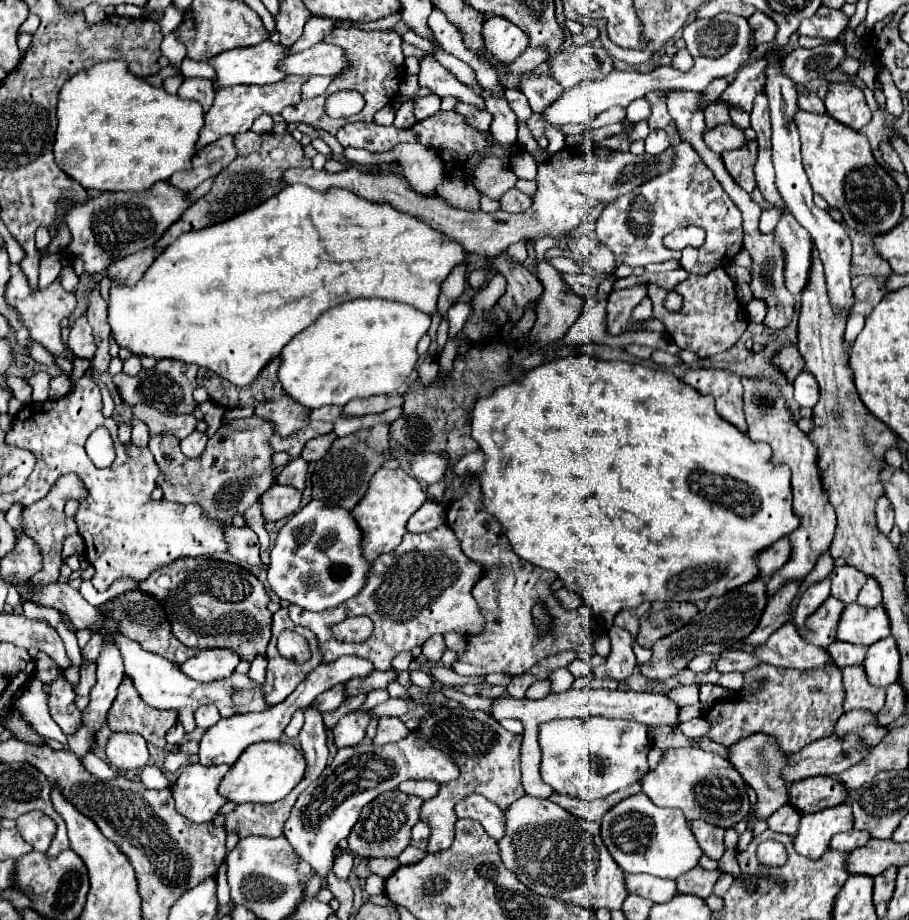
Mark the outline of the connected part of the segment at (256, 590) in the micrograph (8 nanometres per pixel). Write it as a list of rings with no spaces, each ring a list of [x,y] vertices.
[[[210,556],[180,558],[150,574],[150,578],[140,582],[140,590],[162,604],[172,634],[184,646],[198,650],[230,648],[246,662],[252,662],[256,656],[266,656],[272,626],[272,614],[268,610],[270,596],[250,570]]]

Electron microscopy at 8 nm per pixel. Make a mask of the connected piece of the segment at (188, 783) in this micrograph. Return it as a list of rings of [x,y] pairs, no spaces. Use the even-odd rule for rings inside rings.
[[[188,764],[182,768],[170,792],[176,800],[178,812],[192,822],[212,822],[226,798],[218,794],[218,784],[230,766],[202,766]]]

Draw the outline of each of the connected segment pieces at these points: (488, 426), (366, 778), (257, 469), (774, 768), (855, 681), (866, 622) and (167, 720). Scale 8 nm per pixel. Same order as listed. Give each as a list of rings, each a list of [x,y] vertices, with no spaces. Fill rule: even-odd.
[[[586,354],[546,362],[530,370],[522,382],[516,382],[514,386],[502,386],[490,398],[480,398],[474,404],[472,438],[486,454],[486,464],[480,478],[484,506],[506,526],[506,536],[510,538],[514,552],[522,560],[558,574],[558,578],[564,582],[564,588],[556,590],[556,598],[566,610],[578,608],[584,600],[584,604],[594,610],[594,616],[606,622],[606,628],[612,626],[612,620],[620,610],[638,608],[646,600],[698,602],[712,596],[722,596],[734,588],[754,582],[760,578],[754,556],[772,546],[778,538],[788,536],[798,528],[800,518],[792,512],[790,468],[784,464],[772,464],[772,452],[768,444],[752,442],[736,426],[722,420],[710,396],[698,394],[692,386],[660,368],[654,370],[642,364],[604,362]]]
[[[410,730],[406,738],[376,746],[376,744],[358,744],[354,748],[342,748],[334,756],[332,764],[326,766],[324,774],[310,784],[298,798],[286,826],[284,836],[302,860],[314,866],[316,876],[306,882],[304,898],[316,896],[322,888],[322,880],[328,876],[334,860],[334,848],[342,838],[348,838],[352,826],[358,822],[362,808],[380,796],[386,790],[396,790],[404,780],[434,780],[436,784],[448,784],[460,776],[454,760],[440,748],[434,748],[426,738],[416,730]]]
[[[256,414],[250,418],[224,422],[208,442],[206,456],[200,456],[198,462],[190,462],[190,458],[182,454],[178,438],[174,438],[172,434],[168,436],[156,434],[154,438],[150,438],[148,444],[160,468],[156,486],[164,490],[164,500],[184,506],[198,504],[208,520],[228,524],[232,522],[234,516],[244,514],[260,498],[260,494],[274,484],[272,468],[274,450],[270,446],[272,434],[274,434],[272,422],[258,418]]]
[[[754,734],[754,738],[742,738],[738,746],[730,746],[730,762],[758,794],[758,802],[750,812],[758,820],[766,820],[770,814],[774,814],[780,806],[786,804],[788,788],[782,786],[782,778],[778,778],[778,766],[782,766],[784,760],[786,754],[778,754],[778,750],[774,750],[774,742],[766,742],[762,734]]]
[[[848,666],[842,670],[844,682],[844,712],[850,710],[868,710],[878,714],[882,710],[882,702],[886,698],[886,690],[878,690],[866,682],[866,674],[862,666]]]
[[[856,602],[844,606],[836,626],[836,640],[870,646],[886,636],[890,636],[890,622],[886,622],[882,604],[878,610],[862,610]]]
[[[128,678],[120,684],[118,696],[108,712],[108,722],[114,732],[138,732],[146,742],[160,748],[166,744],[164,736],[176,720],[174,710],[152,710],[146,706]]]

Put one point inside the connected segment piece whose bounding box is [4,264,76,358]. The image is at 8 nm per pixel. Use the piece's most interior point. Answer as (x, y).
(41, 310)

